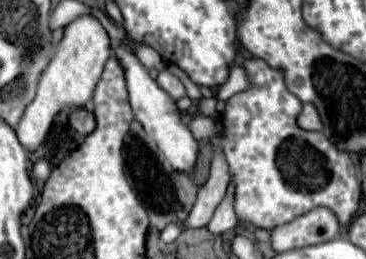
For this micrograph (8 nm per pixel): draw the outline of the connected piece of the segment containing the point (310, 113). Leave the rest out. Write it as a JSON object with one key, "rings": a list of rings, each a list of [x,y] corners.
{"rings":[[[306,103],[300,117],[298,117],[298,123],[300,127],[304,129],[310,129],[310,131],[320,131],[322,129],[322,121],[320,121],[320,115],[316,111],[316,107],[312,103]]]}

